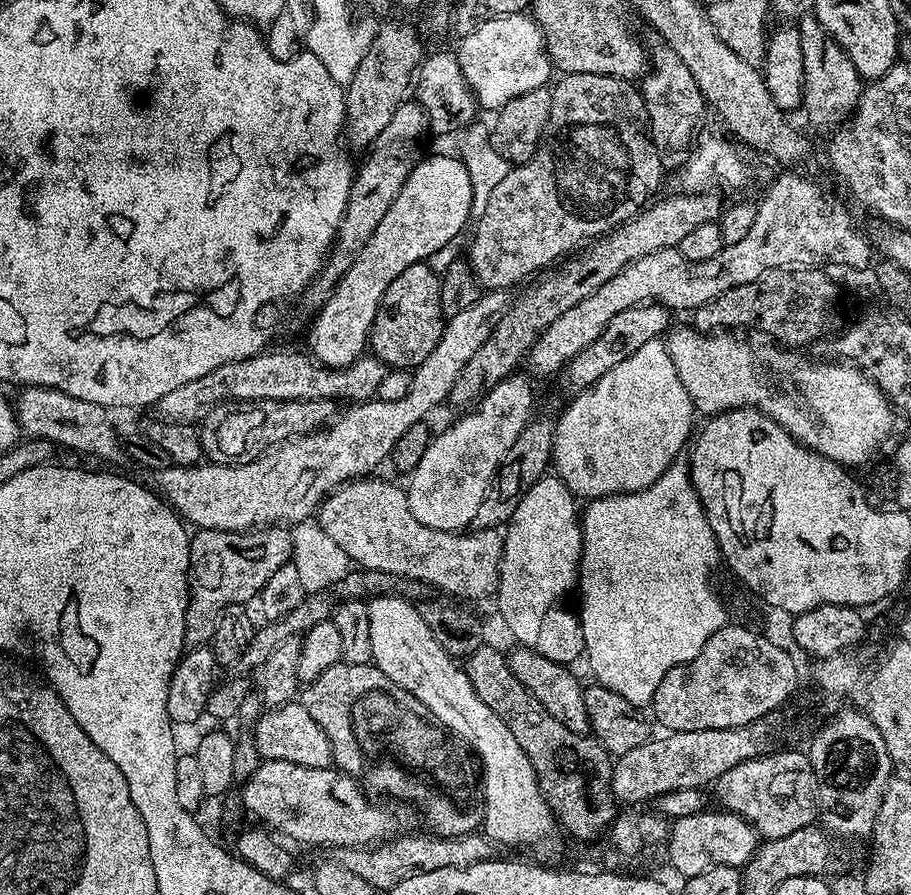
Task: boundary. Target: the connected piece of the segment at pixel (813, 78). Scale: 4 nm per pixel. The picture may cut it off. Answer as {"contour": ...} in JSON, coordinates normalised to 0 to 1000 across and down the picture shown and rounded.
{"contour":[[[888,16],[876,23],[880,42],[880,78],[883,79],[881,124],[887,124],[887,134],[896,143],[917,145],[940,124],[944,112],[946,91],[937,69],[929,65],[924,51],[903,31],[895,17]]]}

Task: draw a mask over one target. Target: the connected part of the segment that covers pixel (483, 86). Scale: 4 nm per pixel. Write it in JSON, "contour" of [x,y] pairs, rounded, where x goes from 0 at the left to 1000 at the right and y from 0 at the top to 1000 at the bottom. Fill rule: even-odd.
{"contour":[[[565,13],[535,22],[506,45],[499,60],[528,122],[548,123],[555,114],[598,97],[607,88],[608,73],[597,49],[597,36],[583,17]]]}

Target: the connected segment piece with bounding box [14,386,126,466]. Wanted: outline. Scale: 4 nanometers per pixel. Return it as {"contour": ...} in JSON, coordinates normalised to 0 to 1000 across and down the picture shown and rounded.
{"contour":[[[26,431],[21,435],[21,438],[22,444],[16,444],[15,455],[18,457],[18,469],[22,474],[22,482],[27,488],[38,489],[42,492],[53,492],[59,498],[65,499],[67,496],[68,499],[76,501],[76,503],[79,505],[89,505],[89,507],[92,509],[106,509],[108,513],[115,514],[115,516],[119,517],[115,520],[119,521],[127,521],[123,518],[132,518],[134,516],[137,517],[138,505],[137,502],[134,499],[134,492],[131,492],[131,489],[127,488],[127,483],[125,479],[123,479],[123,469],[121,466],[119,466],[122,465],[120,457],[113,456],[112,453],[104,451],[103,449],[90,449],[90,445],[81,445],[77,440],[72,440],[71,438],[66,437],[63,434],[37,434],[34,431]]]}

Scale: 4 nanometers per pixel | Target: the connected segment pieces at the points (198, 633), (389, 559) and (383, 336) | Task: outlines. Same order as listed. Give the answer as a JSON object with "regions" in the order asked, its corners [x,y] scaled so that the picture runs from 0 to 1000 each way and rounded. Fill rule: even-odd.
{"regions":[[[[312,588],[273,590],[271,594],[221,590],[207,602],[206,676],[202,696],[202,717],[207,725],[232,721],[246,683],[271,676],[271,670],[280,672],[301,637],[322,625],[321,599],[316,594],[319,593]]],[[[396,534],[360,551],[349,569],[349,585],[383,621],[387,631],[448,648],[475,653],[496,666],[527,670],[546,660],[553,600],[549,590],[486,594],[463,588],[448,568],[442,544],[426,536]]],[[[469,294],[450,296],[425,320],[415,342],[403,383],[407,397],[430,413],[456,413],[481,387],[487,372],[488,354],[483,341],[484,309]]]]}

